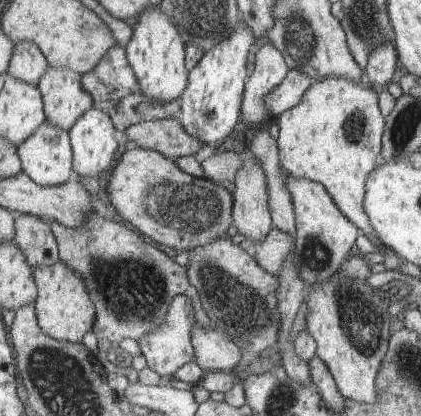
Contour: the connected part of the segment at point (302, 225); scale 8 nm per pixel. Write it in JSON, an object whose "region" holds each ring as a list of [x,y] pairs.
{"region":[[[286,174],[286,188],[292,192],[297,221],[296,274],[311,286],[330,282],[344,268],[344,262],[355,251],[356,238],[360,231],[343,214],[328,190],[318,182],[296,180]]]}

